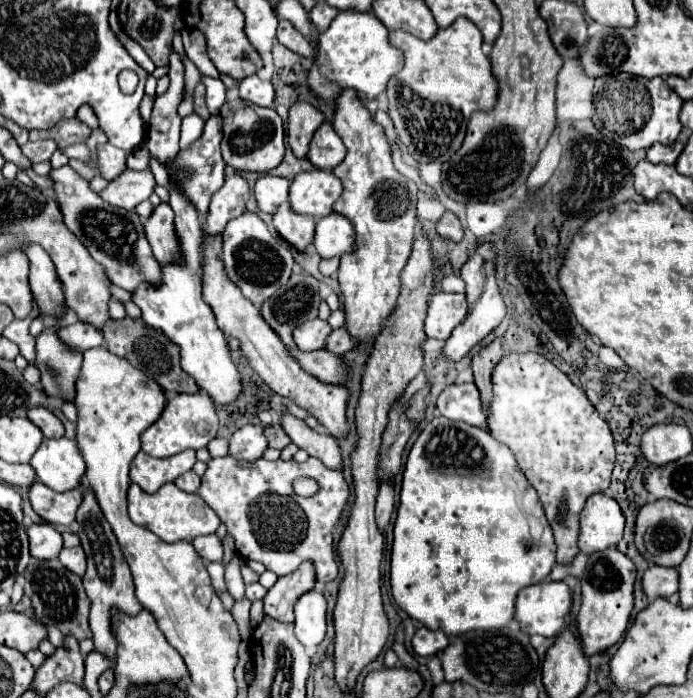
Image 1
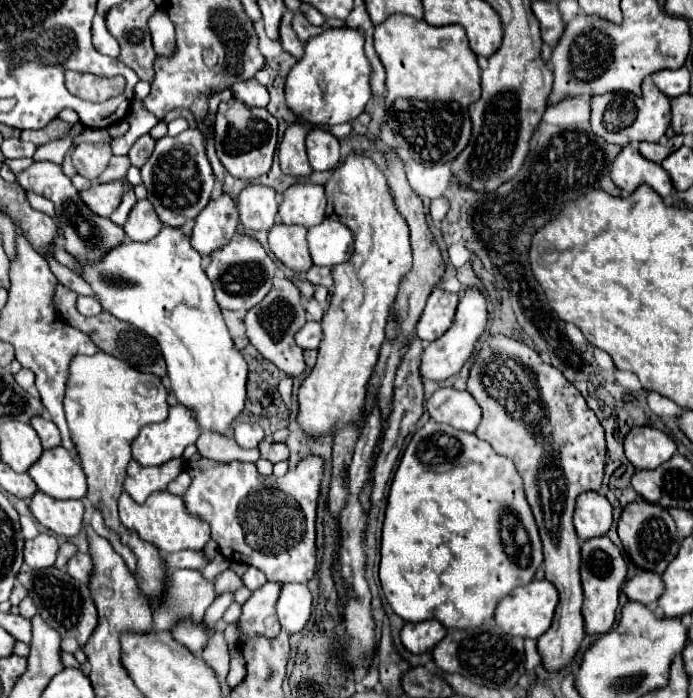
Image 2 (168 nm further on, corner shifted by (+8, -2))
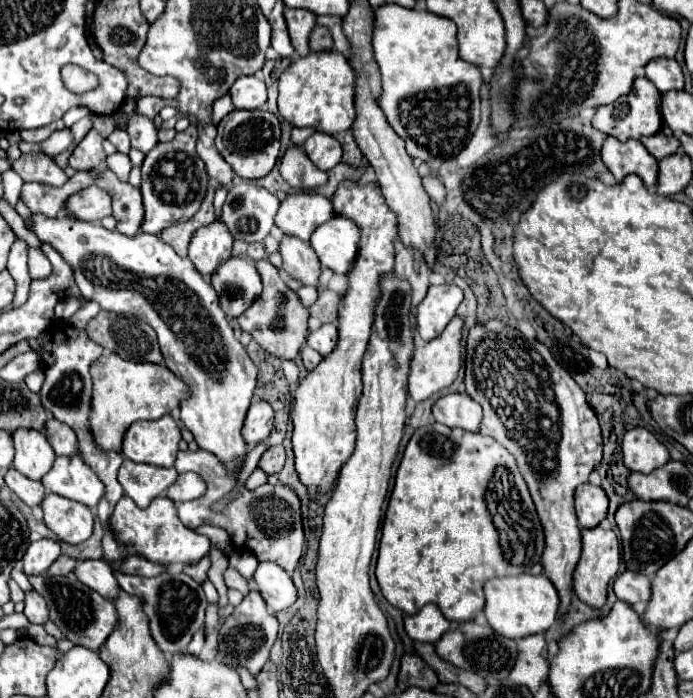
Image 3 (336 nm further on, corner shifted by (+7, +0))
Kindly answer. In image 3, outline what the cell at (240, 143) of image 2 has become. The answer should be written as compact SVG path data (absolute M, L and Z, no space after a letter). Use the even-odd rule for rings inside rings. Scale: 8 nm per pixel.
M233 110L217 126L215 146L241 178L263 178L271 172L279 156L279 138L281 128L277 116L267 110Z

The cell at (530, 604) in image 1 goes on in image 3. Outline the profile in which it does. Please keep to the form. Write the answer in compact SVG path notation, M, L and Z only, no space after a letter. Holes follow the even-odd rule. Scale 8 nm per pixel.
M523 572L523 574L507 576L507 578L491 578L483 584L483 590L485 590L487 622L495 634L501 634L505 638L517 640L529 634L545 632L557 618L559 594L553 582L545 574L533 576Z

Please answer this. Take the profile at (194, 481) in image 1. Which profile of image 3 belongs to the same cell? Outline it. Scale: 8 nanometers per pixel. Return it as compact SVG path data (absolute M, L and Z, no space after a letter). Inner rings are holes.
M185 472L185 474L177 476L177 482L173 482L173 486L169 486L167 498L173 500L175 504L179 504L185 500L199 498L201 492L205 494L205 482L201 482L201 476L193 474L193 472Z

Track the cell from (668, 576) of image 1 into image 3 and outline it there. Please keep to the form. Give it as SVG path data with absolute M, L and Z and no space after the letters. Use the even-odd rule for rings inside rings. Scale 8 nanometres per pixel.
M625 570L623 574L619 574L615 578L613 592L619 600L623 600L627 604L647 602L651 598L651 580L647 576L643 576L641 572Z

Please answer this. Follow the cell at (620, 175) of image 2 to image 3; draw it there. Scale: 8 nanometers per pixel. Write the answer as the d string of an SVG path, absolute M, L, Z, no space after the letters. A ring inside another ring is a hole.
M607 136L601 148L601 158L617 182L629 174L637 174L645 186L651 188L657 184L657 160L635 138L621 142Z

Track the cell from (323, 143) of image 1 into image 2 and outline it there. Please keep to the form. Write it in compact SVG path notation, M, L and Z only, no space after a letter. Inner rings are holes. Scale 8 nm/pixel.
M310 130L306 136L306 148L314 170L334 170L340 162L340 142L328 130Z

